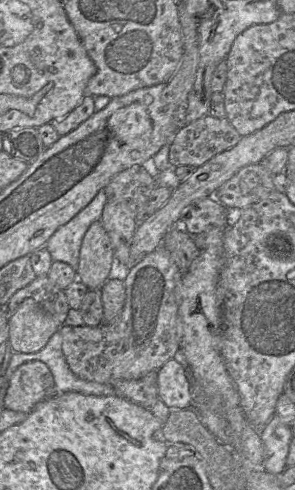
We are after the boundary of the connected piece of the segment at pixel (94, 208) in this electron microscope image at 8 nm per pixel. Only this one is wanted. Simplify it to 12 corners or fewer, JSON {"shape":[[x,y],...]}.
{"shape":[[102,189],[45,244],[53,261],[77,271],[84,235],[101,220]]}

